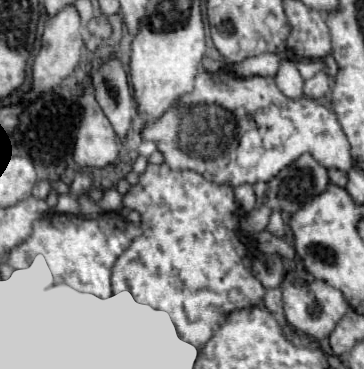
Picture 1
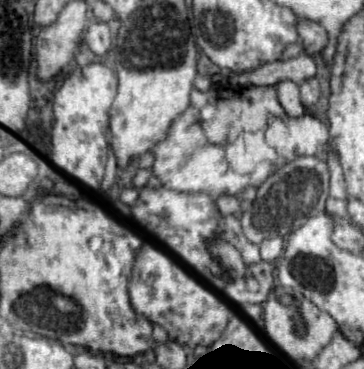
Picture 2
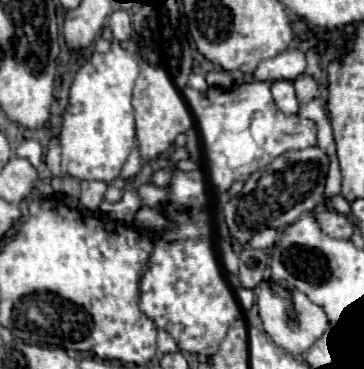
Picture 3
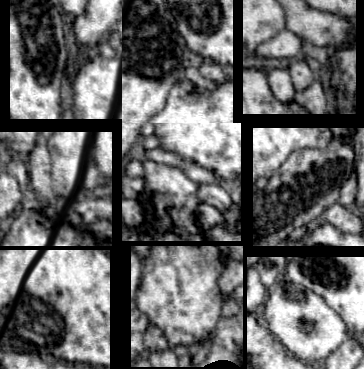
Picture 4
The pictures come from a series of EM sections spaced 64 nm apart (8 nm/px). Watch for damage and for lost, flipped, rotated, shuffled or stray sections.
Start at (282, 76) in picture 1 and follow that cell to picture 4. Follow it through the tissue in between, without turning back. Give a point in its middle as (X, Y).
(281, 84)

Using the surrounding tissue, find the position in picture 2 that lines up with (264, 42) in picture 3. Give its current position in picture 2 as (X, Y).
(269, 45)

